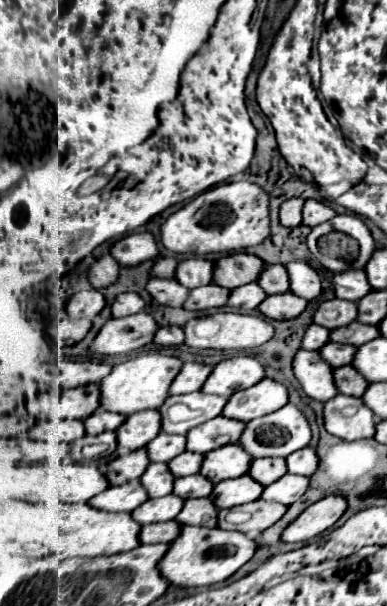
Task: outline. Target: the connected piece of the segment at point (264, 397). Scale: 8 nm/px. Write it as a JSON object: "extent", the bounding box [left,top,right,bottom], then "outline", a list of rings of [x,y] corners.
{"extent":[224,379,288,421],"outline":[[[262,379],[256,385],[236,391],[230,399],[228,405],[224,405],[224,417],[238,419],[238,421],[250,421],[262,415],[268,415],[288,403],[288,391],[284,385],[272,381],[272,379]]]}

